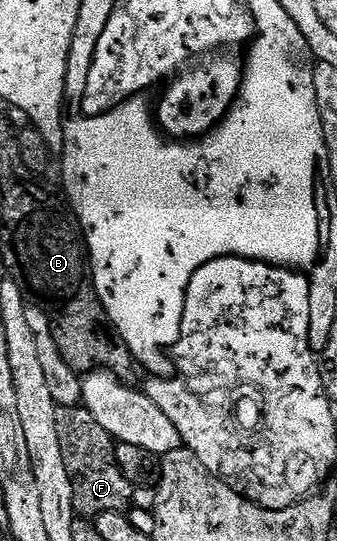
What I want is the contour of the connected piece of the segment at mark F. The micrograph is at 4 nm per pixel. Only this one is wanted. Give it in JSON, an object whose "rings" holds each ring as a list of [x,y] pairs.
{"rings":[[[59,406],[56,412],[56,433],[60,435],[60,452],[72,480],[72,504],[75,515],[83,519],[99,518],[104,512],[126,512],[131,509],[136,487],[120,472],[116,464],[114,437],[96,421],[85,406]]]}

